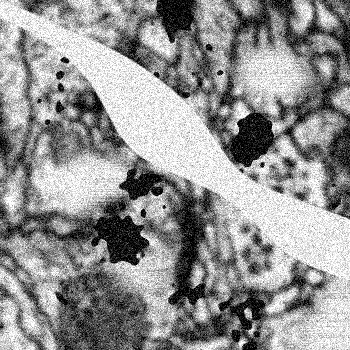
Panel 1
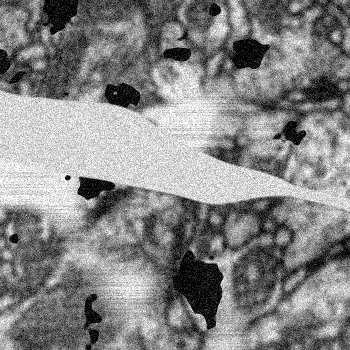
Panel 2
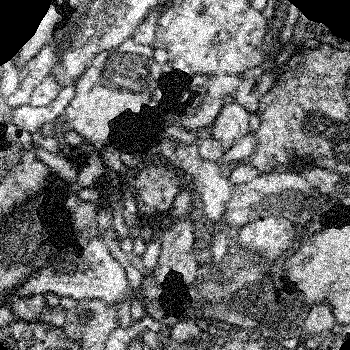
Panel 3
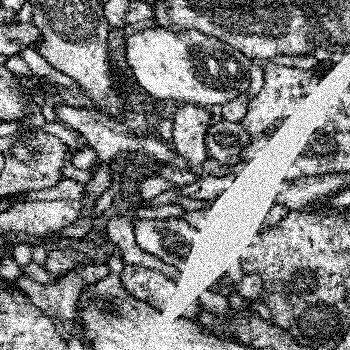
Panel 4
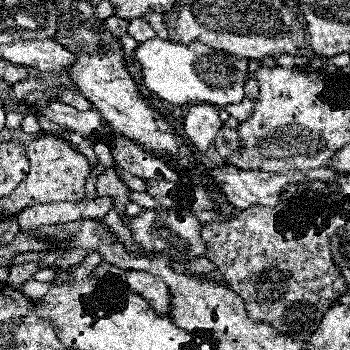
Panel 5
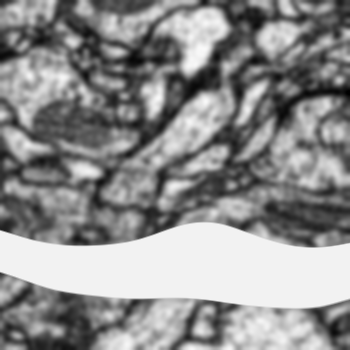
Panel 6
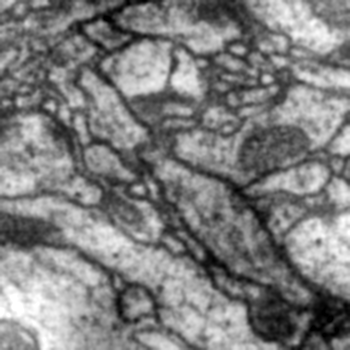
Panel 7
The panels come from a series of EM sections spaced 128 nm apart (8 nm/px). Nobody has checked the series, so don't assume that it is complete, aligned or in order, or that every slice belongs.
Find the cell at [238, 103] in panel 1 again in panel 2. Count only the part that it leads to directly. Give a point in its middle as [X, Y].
[179, 83]

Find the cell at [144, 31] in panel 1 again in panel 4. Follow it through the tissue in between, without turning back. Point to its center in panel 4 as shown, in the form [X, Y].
[202, 189]

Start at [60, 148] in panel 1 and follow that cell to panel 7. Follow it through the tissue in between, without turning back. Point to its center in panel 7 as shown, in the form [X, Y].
[141, 70]

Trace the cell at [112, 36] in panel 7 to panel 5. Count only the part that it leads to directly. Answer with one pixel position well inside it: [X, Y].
[140, 29]

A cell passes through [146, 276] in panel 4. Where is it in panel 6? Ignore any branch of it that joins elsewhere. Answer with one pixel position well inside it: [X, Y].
[202, 325]

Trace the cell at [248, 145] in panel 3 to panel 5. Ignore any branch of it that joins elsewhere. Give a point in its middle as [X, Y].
[137, 185]

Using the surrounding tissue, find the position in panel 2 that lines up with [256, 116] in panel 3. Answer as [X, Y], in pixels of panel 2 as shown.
[260, 104]

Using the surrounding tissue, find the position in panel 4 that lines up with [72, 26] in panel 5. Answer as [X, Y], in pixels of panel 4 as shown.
[64, 21]

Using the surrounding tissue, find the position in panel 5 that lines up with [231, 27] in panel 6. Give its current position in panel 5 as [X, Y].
[121, 66]

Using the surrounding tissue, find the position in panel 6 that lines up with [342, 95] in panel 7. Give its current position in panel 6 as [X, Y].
[9, 68]

